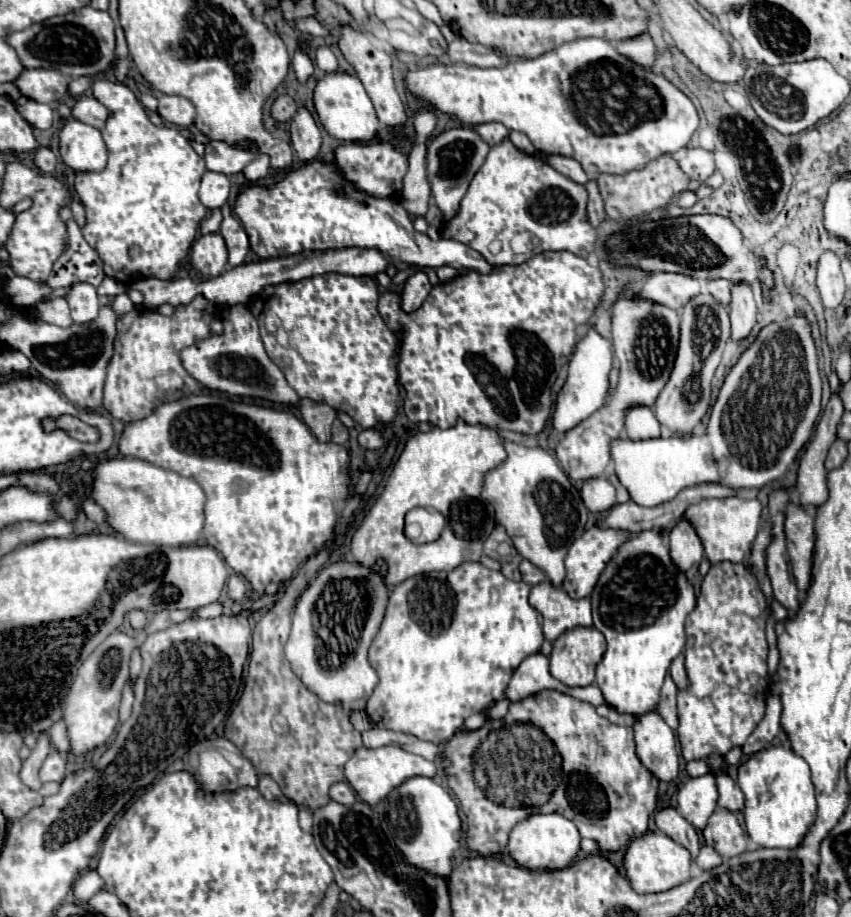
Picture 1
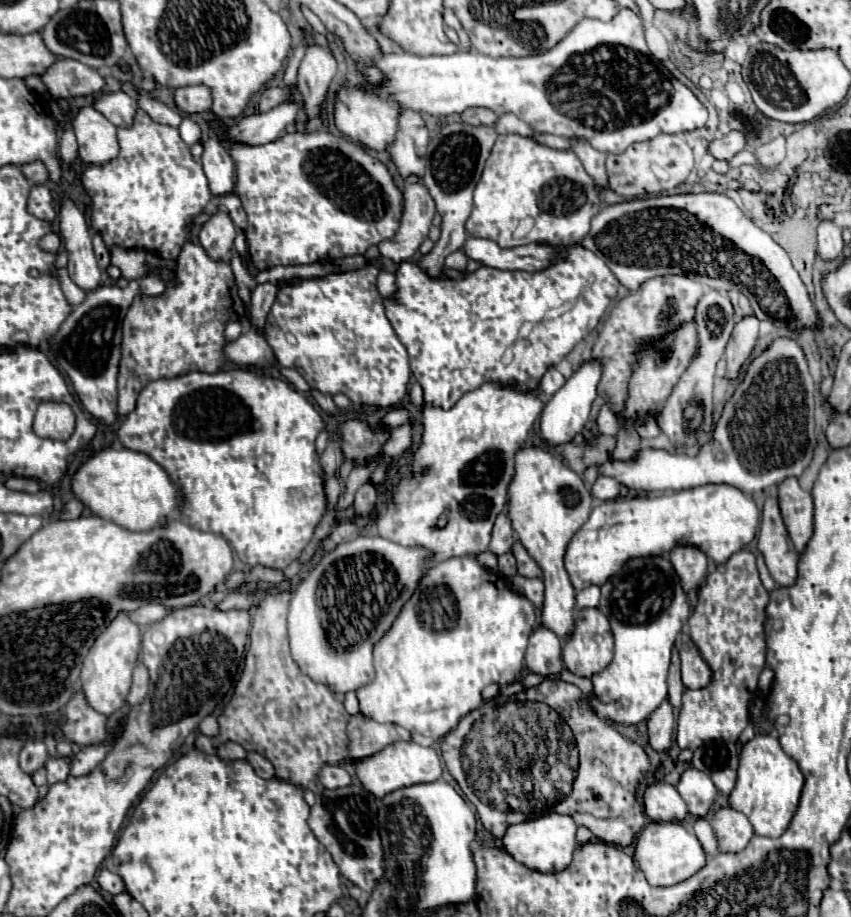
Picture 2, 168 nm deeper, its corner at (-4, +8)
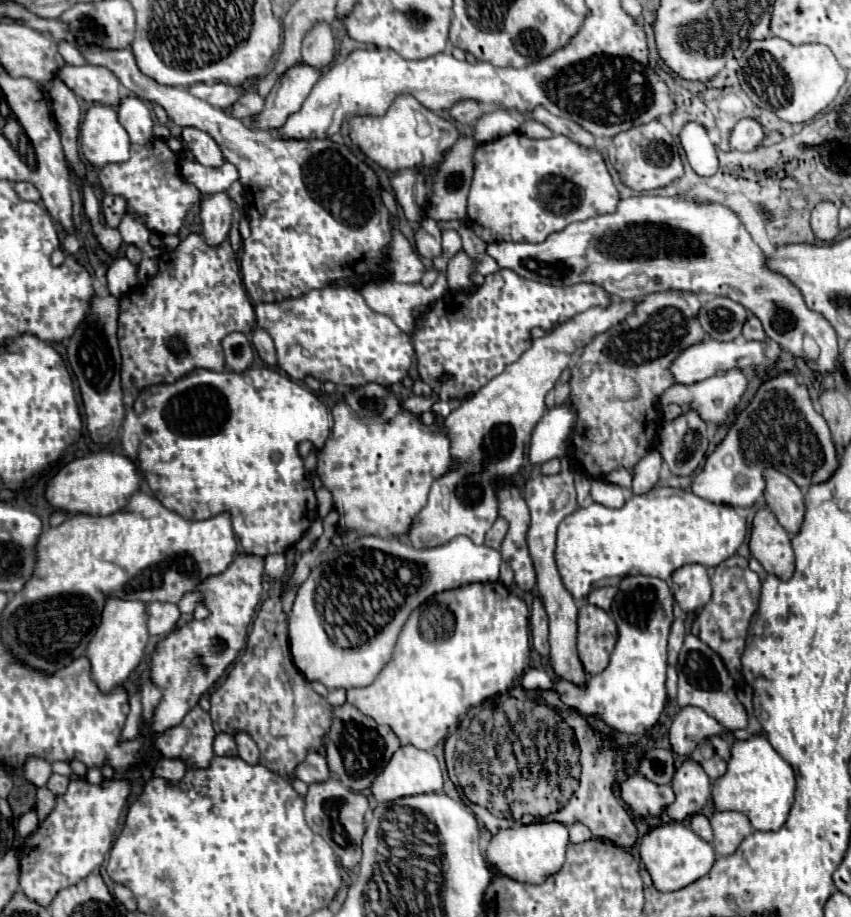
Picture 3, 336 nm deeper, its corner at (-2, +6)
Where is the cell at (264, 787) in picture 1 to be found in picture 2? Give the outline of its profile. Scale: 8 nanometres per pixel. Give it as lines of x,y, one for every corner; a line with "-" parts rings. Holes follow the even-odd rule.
248,752
246,760
252,764
252,768
258,772
258,776
262,778
272,778
274,776
274,766
258,752

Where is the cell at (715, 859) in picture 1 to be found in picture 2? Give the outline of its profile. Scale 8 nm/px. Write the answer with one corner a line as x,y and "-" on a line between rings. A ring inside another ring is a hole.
698,818
696,822
694,822
694,834
696,834
696,838
700,840
700,844
702,844
702,848
706,850
706,854
716,854
718,852
718,842
716,842
716,836
714,836
714,832
712,832
712,826
710,826
710,822
706,820
706,818

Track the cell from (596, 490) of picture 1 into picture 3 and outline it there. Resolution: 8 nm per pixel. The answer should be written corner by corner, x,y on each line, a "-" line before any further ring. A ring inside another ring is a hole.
592,480
592,500
608,506
608,508
620,508
624,504
624,490
618,484
610,484
606,480

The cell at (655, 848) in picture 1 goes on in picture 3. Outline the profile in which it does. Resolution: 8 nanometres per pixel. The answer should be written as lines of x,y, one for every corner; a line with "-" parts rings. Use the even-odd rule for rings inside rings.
668,822
652,828
640,840
640,858
646,870
650,872
654,886
660,892
674,892
692,884
694,880
708,874
716,860
712,846
702,838
698,838
690,828
682,826
680,822

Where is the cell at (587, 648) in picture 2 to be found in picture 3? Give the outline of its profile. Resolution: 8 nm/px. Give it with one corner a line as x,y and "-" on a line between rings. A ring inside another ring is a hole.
586,604
578,612
578,654
584,672
594,676
604,672
616,644
616,624
598,606

